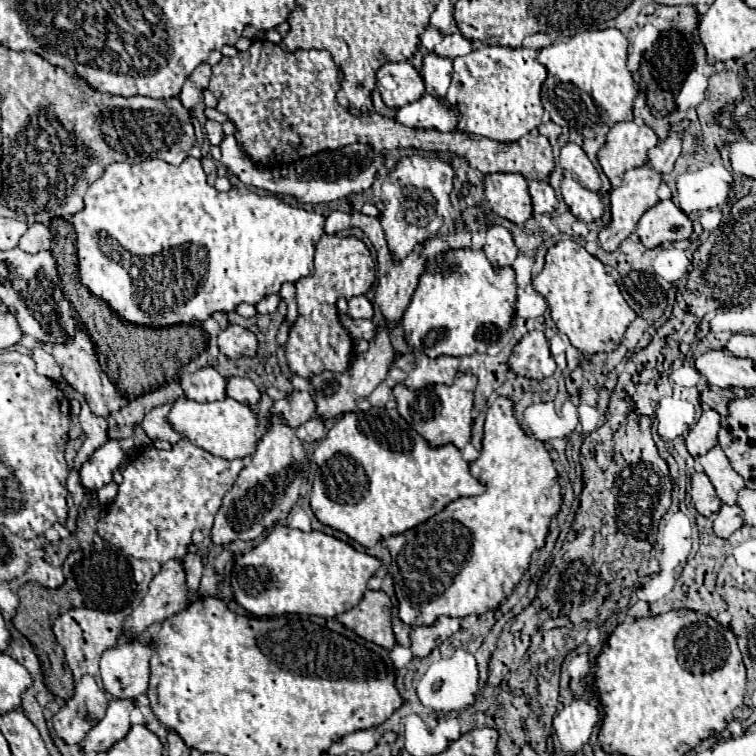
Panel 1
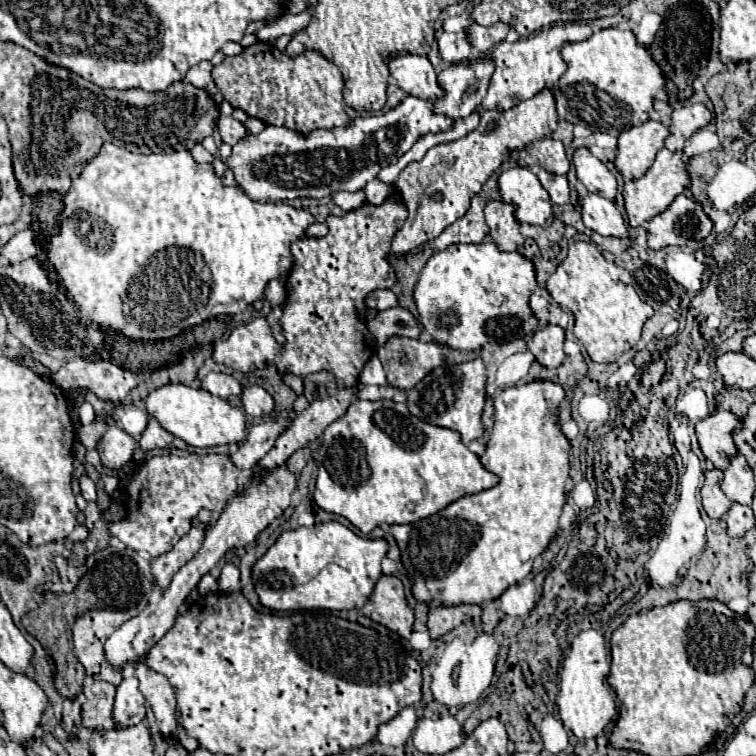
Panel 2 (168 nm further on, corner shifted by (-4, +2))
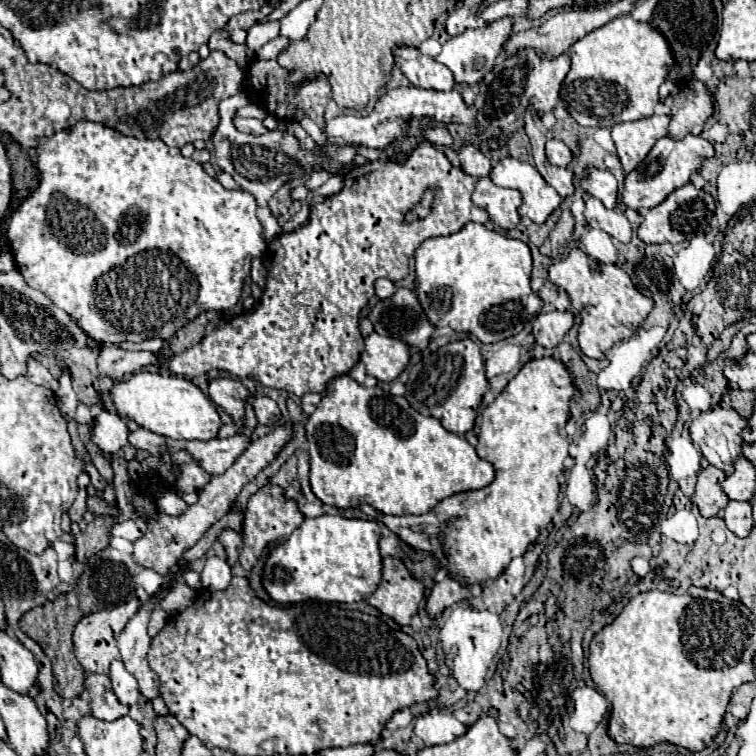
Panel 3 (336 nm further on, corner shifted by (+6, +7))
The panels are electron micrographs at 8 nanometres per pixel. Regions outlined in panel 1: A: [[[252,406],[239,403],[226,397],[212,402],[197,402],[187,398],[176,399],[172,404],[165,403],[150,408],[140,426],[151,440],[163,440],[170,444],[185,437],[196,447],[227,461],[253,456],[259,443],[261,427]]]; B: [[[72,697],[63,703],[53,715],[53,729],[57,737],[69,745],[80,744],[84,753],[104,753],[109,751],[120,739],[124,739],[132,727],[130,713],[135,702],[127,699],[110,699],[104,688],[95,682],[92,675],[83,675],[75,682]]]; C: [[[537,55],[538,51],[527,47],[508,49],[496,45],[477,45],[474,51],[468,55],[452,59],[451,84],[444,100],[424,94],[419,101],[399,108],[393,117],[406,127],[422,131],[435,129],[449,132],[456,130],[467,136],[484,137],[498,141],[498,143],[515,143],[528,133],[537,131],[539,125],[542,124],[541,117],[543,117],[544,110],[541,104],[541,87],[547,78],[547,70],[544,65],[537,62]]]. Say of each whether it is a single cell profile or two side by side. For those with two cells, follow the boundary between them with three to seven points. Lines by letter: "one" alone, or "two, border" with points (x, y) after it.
A: two, border (172, 404), (166, 419), (183, 436)
B: two, border (111, 699), (102, 717), (86, 733), (81, 743)
C: two, border (444, 100), (443, 102), (448, 107), (458, 112), (458, 118), (455, 123), (456, 129)

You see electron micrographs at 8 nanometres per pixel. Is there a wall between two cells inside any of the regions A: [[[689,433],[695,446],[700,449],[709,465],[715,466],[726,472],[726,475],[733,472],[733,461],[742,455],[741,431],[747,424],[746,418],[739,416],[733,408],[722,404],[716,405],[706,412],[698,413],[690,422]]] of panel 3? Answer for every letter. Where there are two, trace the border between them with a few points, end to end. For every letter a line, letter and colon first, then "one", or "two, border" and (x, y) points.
A: one

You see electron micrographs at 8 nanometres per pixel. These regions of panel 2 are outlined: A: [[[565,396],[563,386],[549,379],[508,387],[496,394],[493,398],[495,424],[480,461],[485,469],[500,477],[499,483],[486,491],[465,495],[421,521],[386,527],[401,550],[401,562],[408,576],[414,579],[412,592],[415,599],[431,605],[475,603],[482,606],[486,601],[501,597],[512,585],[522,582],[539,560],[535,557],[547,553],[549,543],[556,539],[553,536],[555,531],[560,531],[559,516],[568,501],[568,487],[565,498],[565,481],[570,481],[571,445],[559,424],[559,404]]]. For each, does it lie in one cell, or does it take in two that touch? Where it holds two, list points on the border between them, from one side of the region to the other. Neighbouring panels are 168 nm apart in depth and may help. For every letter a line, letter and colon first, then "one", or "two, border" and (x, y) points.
A: one

